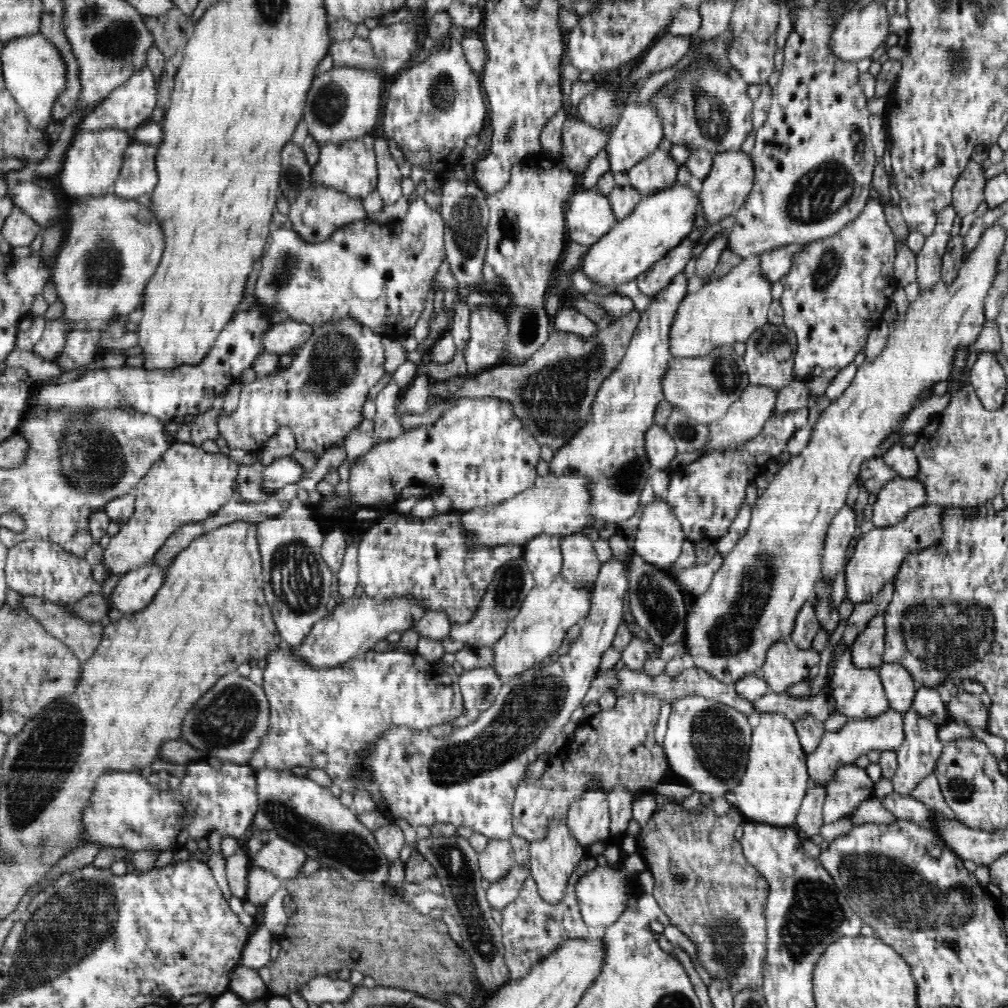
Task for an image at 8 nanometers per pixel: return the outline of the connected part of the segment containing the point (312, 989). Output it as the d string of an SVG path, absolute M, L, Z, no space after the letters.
M318 976L311 978L302 988L298 990L299 994L306 1000L308 1006L319 1006L324 1002L339 1003L349 999L355 992L362 987L374 988L375 983L372 976L363 977L363 982L355 985L350 979L332 980L328 976Z

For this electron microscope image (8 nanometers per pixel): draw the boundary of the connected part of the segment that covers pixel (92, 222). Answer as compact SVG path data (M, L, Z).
M113 193L104 195L102 197L78 198L70 204L70 230L68 230L68 236L62 244L62 248L56 252L56 258L54 258L54 266L52 266L50 281L54 283L58 300L64 304L64 314L61 316L65 322L67 330L84 330L86 332L92 332L92 330L105 330L110 322L118 320L122 317L128 317L134 313L137 307L142 303L144 288L146 288L147 281L154 276L156 268L158 268L159 260L162 256L164 248L164 237L160 231L159 224L152 215L151 208L142 206L136 199L124 200L121 197L116 197Z

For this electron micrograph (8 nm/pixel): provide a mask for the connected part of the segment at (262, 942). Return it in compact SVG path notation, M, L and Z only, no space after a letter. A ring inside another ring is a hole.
M266 925L261 926L248 938L248 943L243 948L241 956L241 964L246 968L253 968L260 970L262 966L270 964L270 948L272 948L272 941L276 940Z

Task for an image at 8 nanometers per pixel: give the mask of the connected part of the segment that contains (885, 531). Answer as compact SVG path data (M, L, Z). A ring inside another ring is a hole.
M927 503L926 506L914 508L896 526L890 528L874 527L857 540L854 552L844 568L844 586L847 598L857 605L870 602L878 596L886 582L895 578L895 573L902 561L921 548L934 546L941 537L941 514L946 506Z

